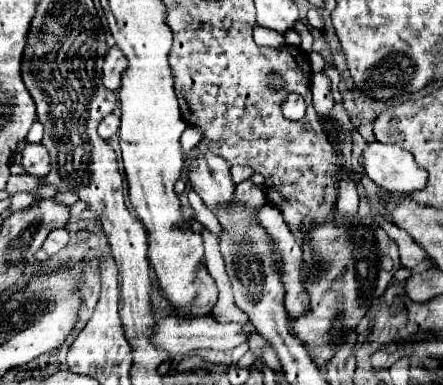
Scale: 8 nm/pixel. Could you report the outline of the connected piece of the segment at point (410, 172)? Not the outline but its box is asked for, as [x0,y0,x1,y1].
[361,141,427,193]

